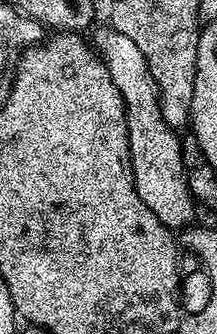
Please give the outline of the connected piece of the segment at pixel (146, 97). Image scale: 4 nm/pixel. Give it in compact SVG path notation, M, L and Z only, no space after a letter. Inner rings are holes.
M103 24L97 30L93 37L95 53L109 68L109 76L113 84L117 84L123 97L123 107L127 110L129 154L137 194L141 200L145 200L145 204L149 204L153 216L157 216L161 224L165 224L172 232L182 231L196 221L197 203L187 183L180 135L165 122L165 116L161 116L159 89L153 80L153 72L149 72L145 56L141 56L141 48L137 48L129 36L121 36L121 32L114 30L110 24Z

